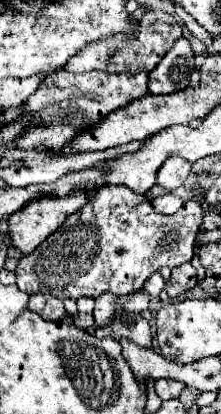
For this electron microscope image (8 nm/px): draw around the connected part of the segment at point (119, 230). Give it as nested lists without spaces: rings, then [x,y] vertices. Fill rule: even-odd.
[[[105,185],[97,191],[97,195],[83,205],[79,211],[75,211],[71,217],[65,219],[59,231],[51,233],[33,253],[25,255],[17,269],[17,287],[29,295],[33,293],[51,293],[59,299],[79,299],[83,295],[87,297],[99,297],[101,293],[115,293],[115,295],[129,295],[135,291],[141,291],[145,281],[159,271],[161,267],[179,267],[187,261],[191,261],[193,255],[193,243],[201,229],[203,219],[203,195],[197,193],[189,197],[181,209],[173,215],[161,215],[153,209],[151,201],[143,195],[133,193],[127,187],[115,187]]]

